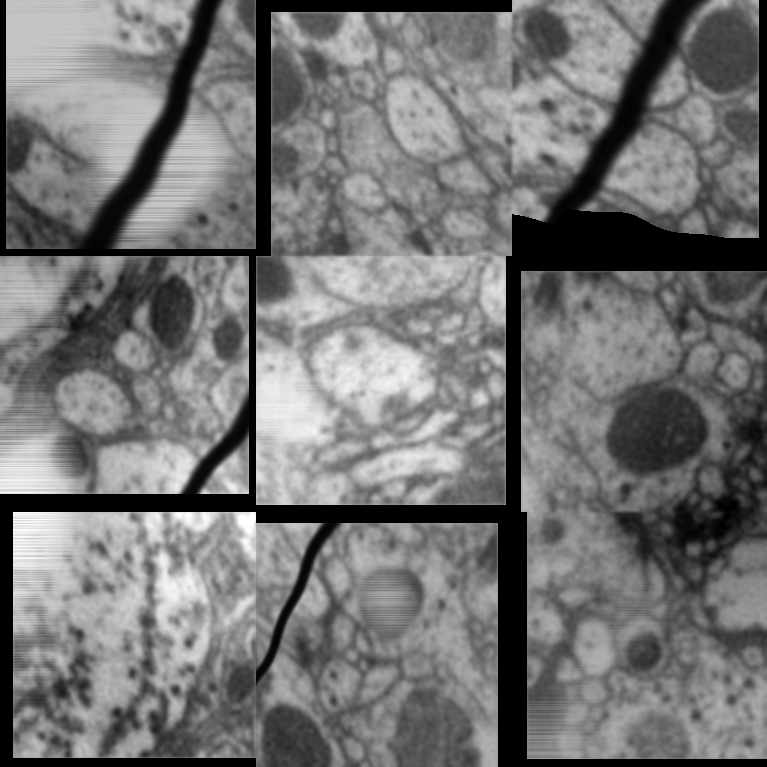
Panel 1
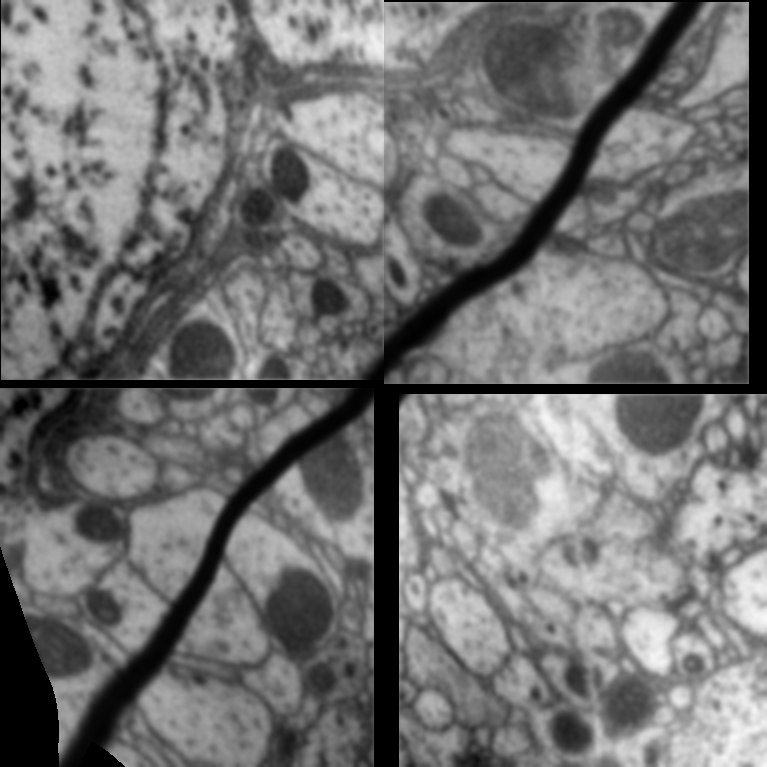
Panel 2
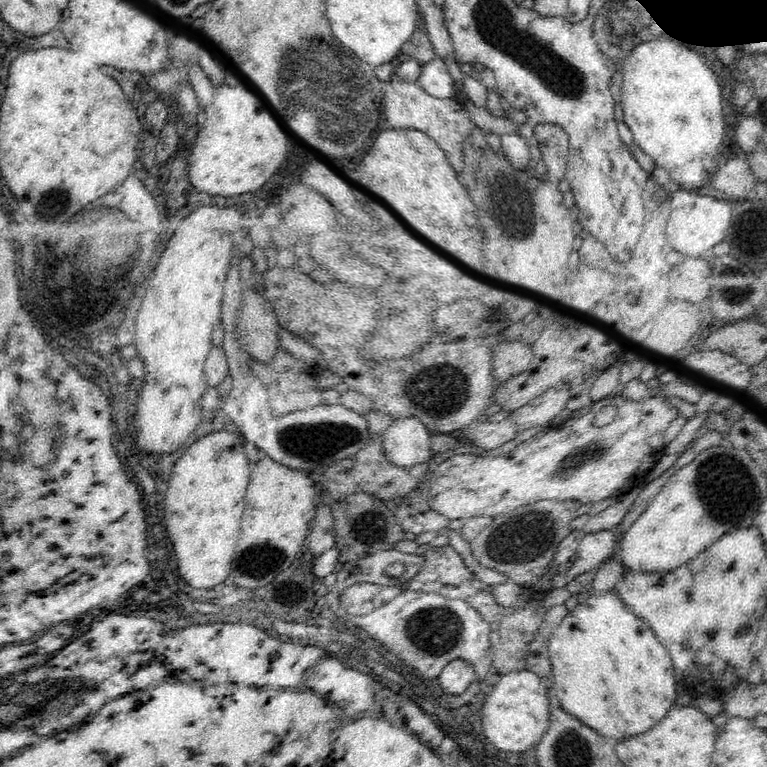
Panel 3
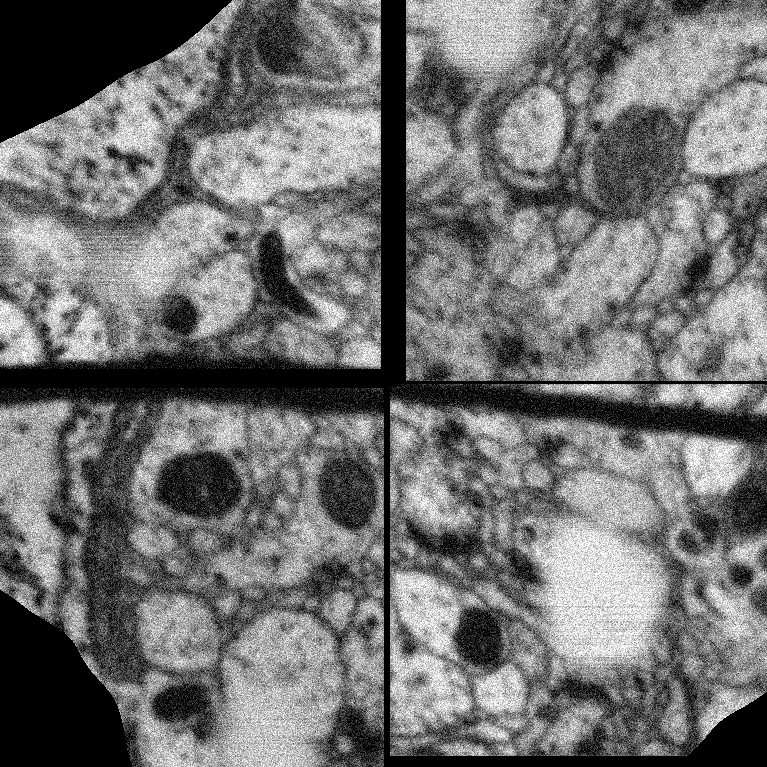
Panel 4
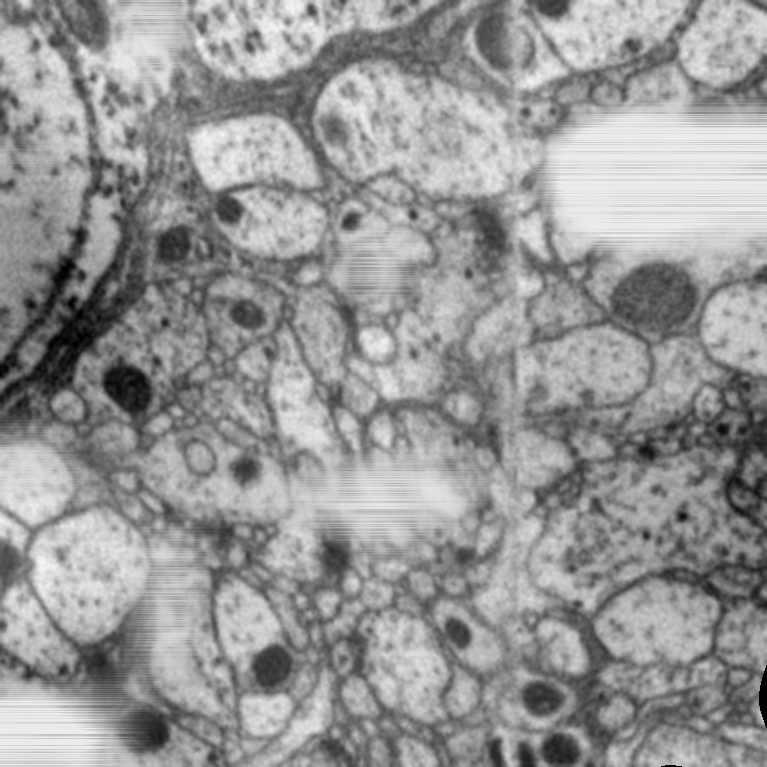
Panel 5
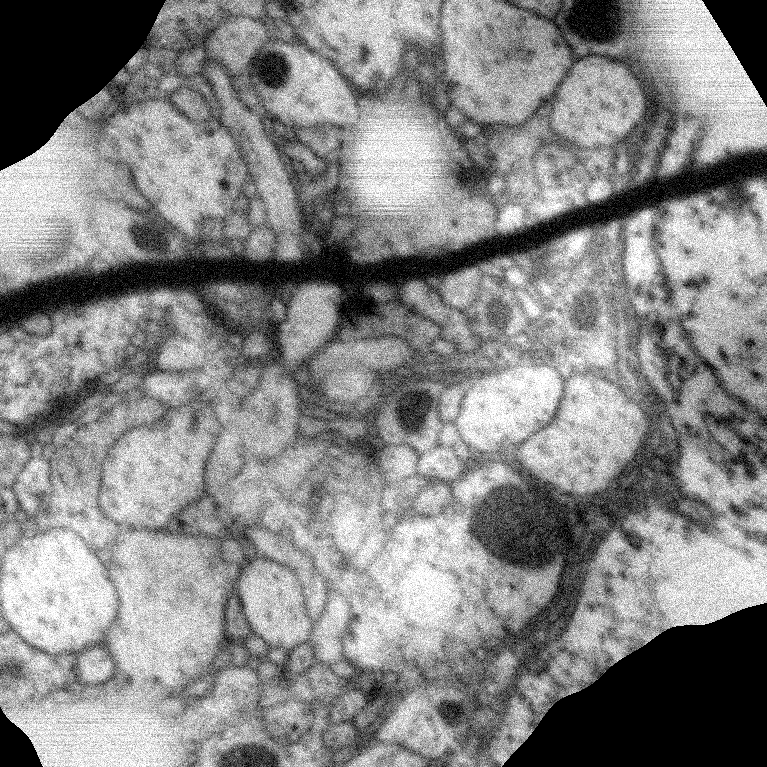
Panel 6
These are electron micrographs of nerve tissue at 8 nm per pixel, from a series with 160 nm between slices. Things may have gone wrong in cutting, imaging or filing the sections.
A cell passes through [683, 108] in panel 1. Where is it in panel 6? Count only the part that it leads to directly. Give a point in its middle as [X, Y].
[234, 42]

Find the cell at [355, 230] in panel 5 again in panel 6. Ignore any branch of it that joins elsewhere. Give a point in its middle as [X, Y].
[442, 462]

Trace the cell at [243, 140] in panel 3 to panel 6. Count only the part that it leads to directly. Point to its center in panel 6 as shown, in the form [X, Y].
[268, 597]

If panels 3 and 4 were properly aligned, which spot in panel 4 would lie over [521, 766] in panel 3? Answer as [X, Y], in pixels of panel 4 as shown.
[136, 662]

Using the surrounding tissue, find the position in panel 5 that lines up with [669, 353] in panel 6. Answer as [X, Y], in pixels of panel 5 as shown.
[116, 171]

